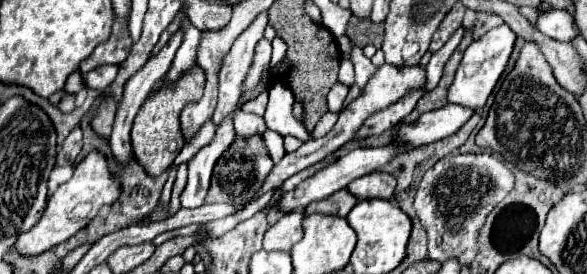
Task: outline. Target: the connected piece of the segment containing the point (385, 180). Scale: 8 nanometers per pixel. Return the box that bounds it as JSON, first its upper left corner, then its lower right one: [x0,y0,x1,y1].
[346,171,396,199]

